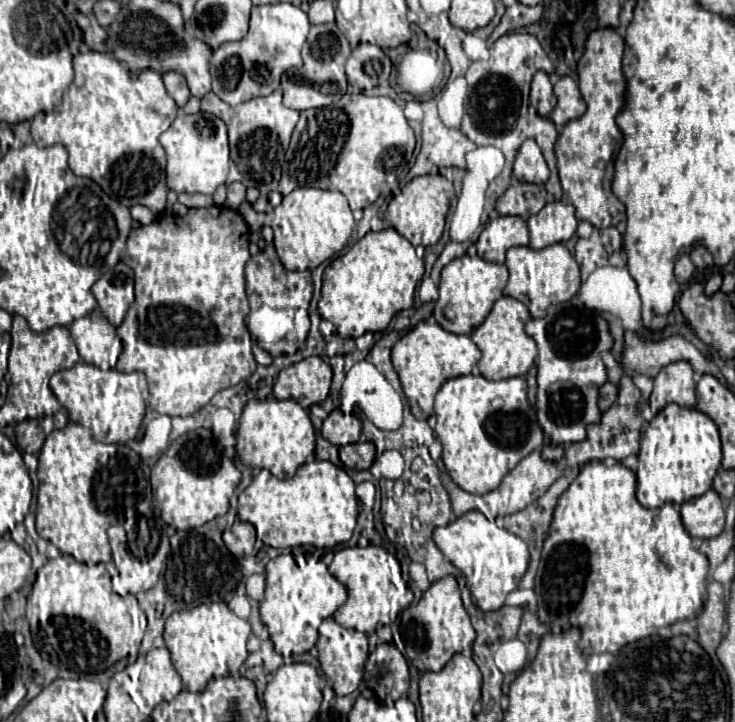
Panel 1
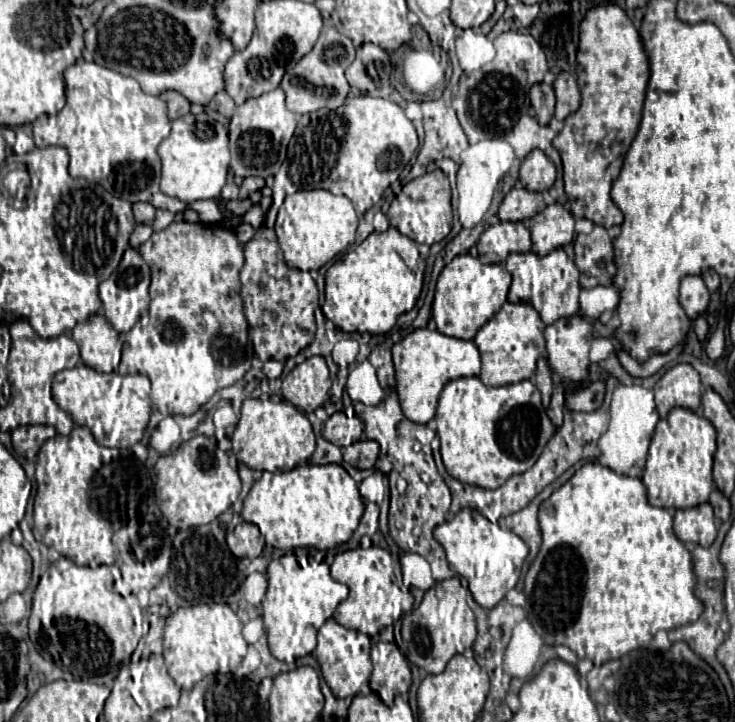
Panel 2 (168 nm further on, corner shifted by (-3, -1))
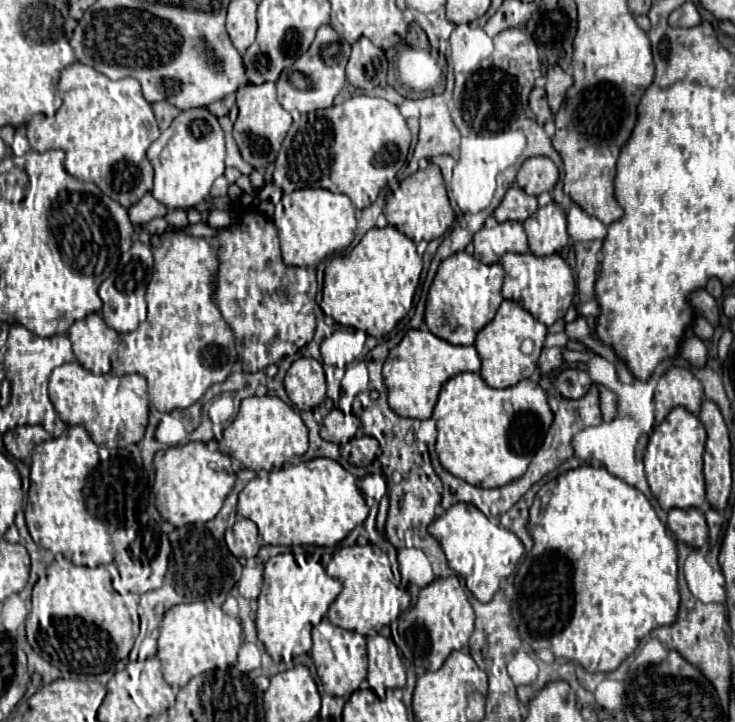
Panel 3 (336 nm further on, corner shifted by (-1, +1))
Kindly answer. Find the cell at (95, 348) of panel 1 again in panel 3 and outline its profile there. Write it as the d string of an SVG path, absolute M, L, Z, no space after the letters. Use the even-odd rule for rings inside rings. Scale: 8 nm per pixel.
M98 313L76 321L70 327L68 337L72 341L74 355L84 369L92 371L94 375L108 373L110 357L120 343L120 335L110 329Z

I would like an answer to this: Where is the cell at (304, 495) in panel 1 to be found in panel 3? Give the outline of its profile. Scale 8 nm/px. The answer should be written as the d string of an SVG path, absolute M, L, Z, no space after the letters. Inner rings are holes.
M312 459L300 465L260 473L238 497L238 513L258 525L268 545L336 547L356 525L368 517L368 505L350 475L338 461Z

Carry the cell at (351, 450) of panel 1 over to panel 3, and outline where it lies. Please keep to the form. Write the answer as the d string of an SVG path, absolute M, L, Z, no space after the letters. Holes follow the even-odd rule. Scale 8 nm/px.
M354 437L348 445L350 445L350 451L346 459L356 467L370 465L378 455L378 441L374 437Z

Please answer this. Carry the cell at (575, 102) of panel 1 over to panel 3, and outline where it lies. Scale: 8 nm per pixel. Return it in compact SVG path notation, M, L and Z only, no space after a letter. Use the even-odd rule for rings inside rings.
M554 65L548 69L546 73L546 95L548 95L548 105L552 109L552 113L558 113L560 105L564 103L566 91L572 87L574 79L572 75L568 75L562 67Z

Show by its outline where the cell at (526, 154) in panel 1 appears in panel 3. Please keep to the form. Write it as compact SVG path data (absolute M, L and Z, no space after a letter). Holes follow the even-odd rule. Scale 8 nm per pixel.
M530 157L522 163L516 183L528 195L540 195L542 191L552 191L558 181L558 169L548 157Z

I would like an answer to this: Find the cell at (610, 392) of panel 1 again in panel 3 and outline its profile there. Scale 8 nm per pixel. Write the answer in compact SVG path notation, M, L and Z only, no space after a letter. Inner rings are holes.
M566 369L562 373L556 373L554 383L556 383L558 393L564 399L584 397L588 393L588 389L592 387L590 375L586 371L580 371L580 369Z

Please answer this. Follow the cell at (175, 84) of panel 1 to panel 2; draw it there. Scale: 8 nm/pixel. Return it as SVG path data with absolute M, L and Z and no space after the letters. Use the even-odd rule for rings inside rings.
M166 91L162 101L166 101L166 105L168 105L168 119L170 121L190 113L190 103L180 93L176 93L176 91Z

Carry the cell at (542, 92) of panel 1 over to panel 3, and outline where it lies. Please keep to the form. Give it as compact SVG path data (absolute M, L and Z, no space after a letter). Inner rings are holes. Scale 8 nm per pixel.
M534 87L528 101L530 101L530 107L534 111L534 117L536 117L538 125L544 125L548 119L552 119L552 111L550 111L550 107L546 103L546 91L544 89Z

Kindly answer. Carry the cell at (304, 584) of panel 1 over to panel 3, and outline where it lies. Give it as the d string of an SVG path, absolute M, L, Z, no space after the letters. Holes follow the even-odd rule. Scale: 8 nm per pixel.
M302 547L294 548L290 552L270 557L264 569L264 585L262 585L262 593L258 597L258 611L256 611L256 629L258 629L258 639L264 643L268 655L280 663L286 659L292 659L296 655L308 653L312 649L312 627L314 623L318 625L322 621L322 617L326 615L328 607L332 605L332 601L338 597L338 593L342 591L342 583L334 577L330 577L326 573L325 565L322 567L322 557L324 554L331 555L332 551L326 547L317 547L312 554L307 555L303 552Z

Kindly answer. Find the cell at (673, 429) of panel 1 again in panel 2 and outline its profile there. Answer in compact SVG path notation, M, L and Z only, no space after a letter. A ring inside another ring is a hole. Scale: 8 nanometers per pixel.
M674 407L666 419L660 419L642 481L648 489L648 503L662 509L688 509L708 501L714 487L712 483L712 459L716 451L716 431L708 419L696 415L694 411Z

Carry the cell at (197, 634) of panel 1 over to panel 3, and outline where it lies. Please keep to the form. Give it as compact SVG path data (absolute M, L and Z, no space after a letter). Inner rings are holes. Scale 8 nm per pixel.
M212 601L174 605L172 609L166 611L158 637L158 657L162 661L164 679L170 687L180 689L196 675L230 668L236 663L240 645L242 645L240 621L224 613Z

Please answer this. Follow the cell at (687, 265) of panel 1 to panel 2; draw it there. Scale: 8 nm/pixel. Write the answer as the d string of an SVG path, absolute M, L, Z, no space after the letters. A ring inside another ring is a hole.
M684 277L680 283L680 305L690 319L704 315L710 307L710 291L706 289L702 277Z

